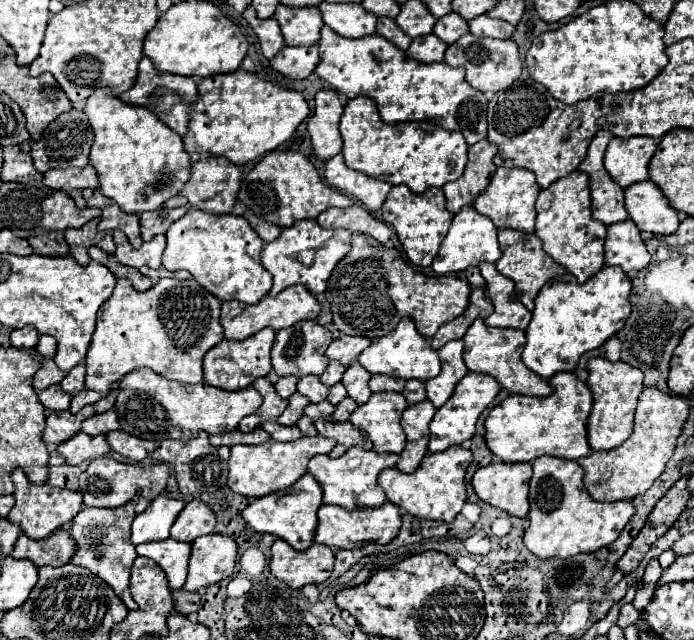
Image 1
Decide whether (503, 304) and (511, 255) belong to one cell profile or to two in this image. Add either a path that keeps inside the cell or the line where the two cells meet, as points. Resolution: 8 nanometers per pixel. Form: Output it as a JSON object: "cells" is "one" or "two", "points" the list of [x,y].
{"cells":"two","points":[[495,263],[500,274],[514,281],[516,296],[519,296],[522,304],[531,311]]}

